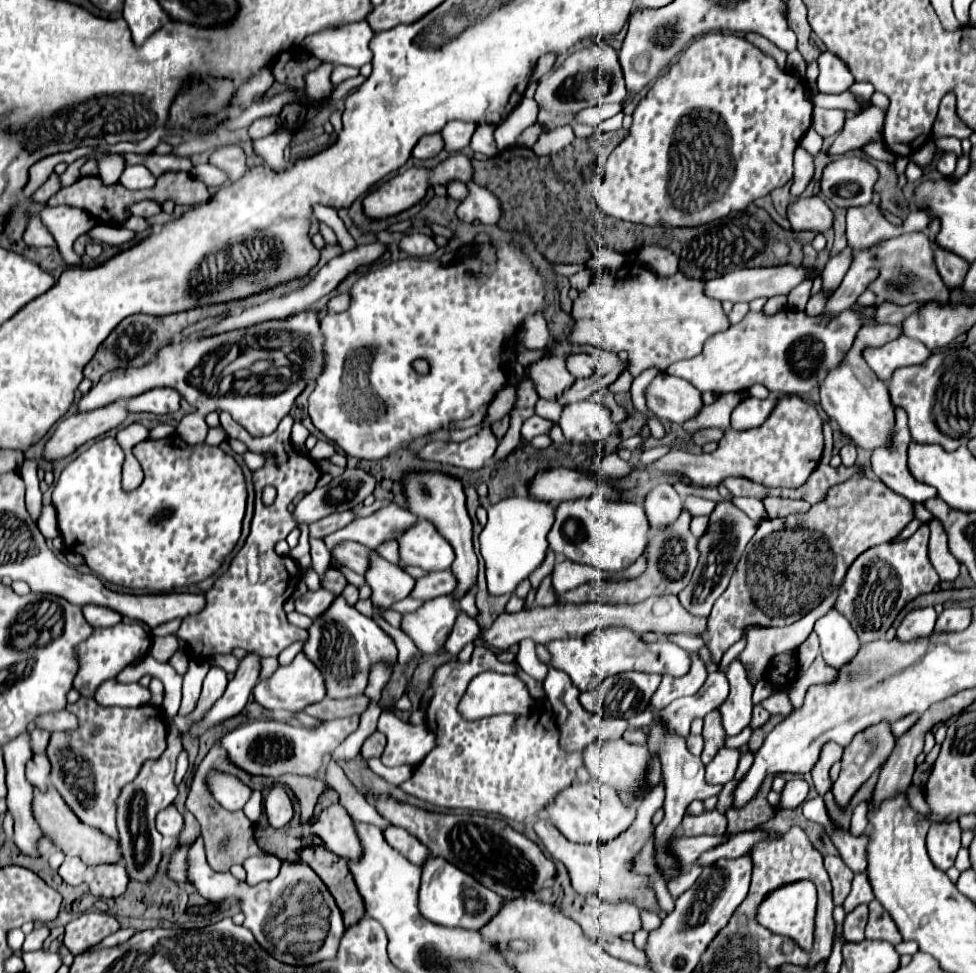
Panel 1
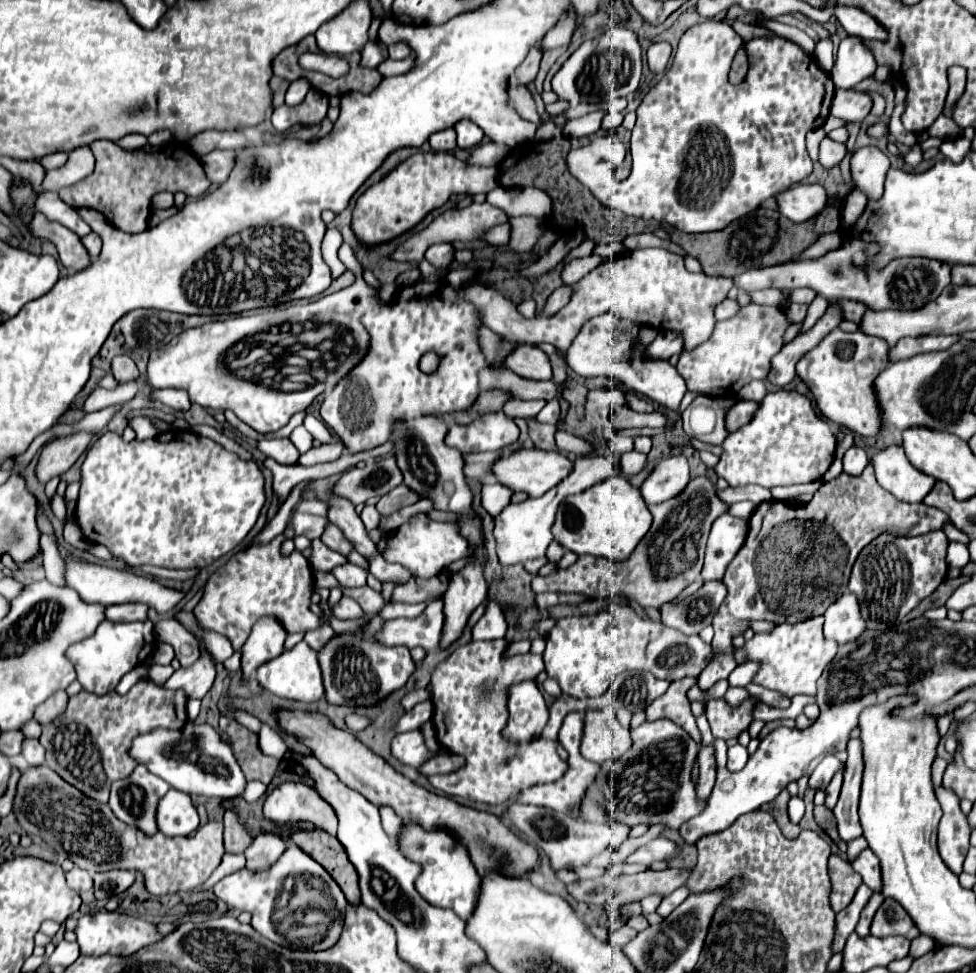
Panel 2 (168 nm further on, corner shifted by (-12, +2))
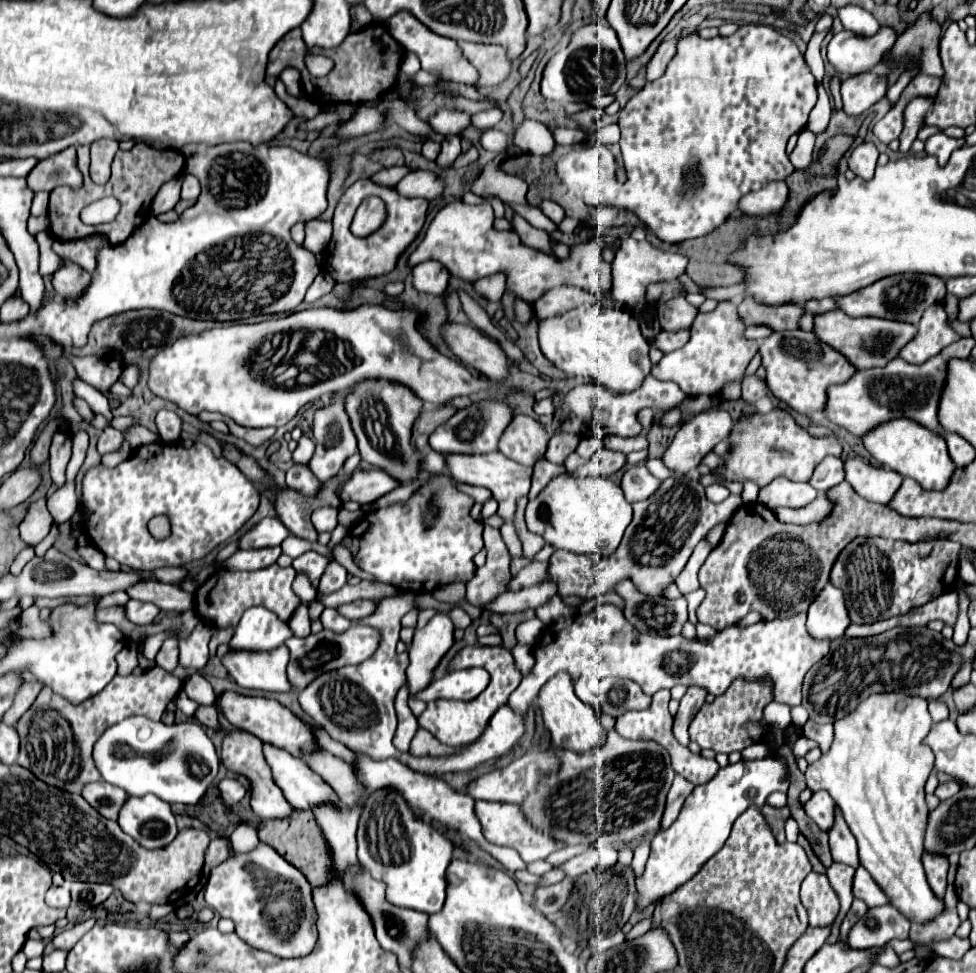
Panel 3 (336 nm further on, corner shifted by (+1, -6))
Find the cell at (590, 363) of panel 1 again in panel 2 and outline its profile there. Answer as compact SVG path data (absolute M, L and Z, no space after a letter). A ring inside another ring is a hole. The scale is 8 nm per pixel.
M603 313L595 319L589 319L581 327L577 337L565 351L565 359L569 363L569 369L581 377L605 375L605 377L617 379L623 383L625 389L643 393L643 397L649 397L649 399L675 411L679 407L681 397L687 391L685 381L679 377L677 369L669 361L649 359L645 355L647 345L637 341L637 335L643 327L644 325L627 321L627 319L623 321L615 313Z

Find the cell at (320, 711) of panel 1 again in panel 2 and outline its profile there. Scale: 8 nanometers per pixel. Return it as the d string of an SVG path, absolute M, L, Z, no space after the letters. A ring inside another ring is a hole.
M417 689L417 691L411 691L411 693L403 699L403 705L405 705L405 709L409 711L415 703L421 703L421 701L425 701L425 699L429 699L429 697L431 697L429 689Z

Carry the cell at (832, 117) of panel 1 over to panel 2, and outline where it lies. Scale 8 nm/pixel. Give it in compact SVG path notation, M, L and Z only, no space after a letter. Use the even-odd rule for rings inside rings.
M837 89L833 103L831 103L831 115L847 119L847 123L863 121L873 107L873 99L867 93L853 91L853 89Z

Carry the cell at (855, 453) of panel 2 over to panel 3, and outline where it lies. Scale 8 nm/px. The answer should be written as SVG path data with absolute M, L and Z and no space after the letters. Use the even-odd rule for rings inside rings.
M826 457L814 471L812 479L808 481L812 487L816 487L820 493L826 489L842 483L844 477L844 461L840 457Z

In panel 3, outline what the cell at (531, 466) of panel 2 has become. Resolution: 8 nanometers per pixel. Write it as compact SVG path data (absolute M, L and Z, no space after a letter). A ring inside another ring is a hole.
M498 451L488 453L488 455L448 455L446 463L448 463L448 473L454 477L454 481L490 489L492 495L494 495L494 499L498 501L497 514L504 521L513 520L518 499L526 497L530 493L530 483L532 483L534 469L520 465L520 463L516 463L516 461L500 455Z

